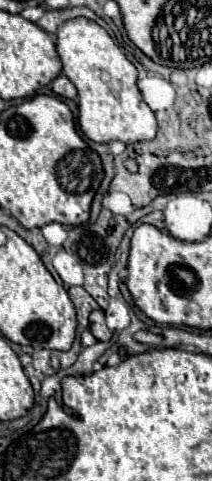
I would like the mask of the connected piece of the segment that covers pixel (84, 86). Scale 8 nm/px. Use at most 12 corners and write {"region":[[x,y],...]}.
{"region":[[94,21],[62,23],[56,51],[96,143],[154,139],[136,67]]}

